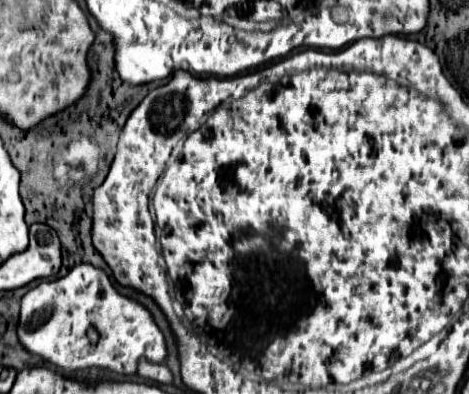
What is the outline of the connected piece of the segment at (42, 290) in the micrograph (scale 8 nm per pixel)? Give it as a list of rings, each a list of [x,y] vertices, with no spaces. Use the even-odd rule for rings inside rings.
[[[79,264],[63,278],[53,280],[51,284],[41,282],[39,286],[31,288],[23,296],[17,336],[31,354],[39,354],[45,360],[49,360],[55,366],[61,366],[65,370],[101,366],[101,368],[117,372],[117,374],[135,374],[137,360],[141,356],[145,356],[149,362],[155,362],[155,364],[163,364],[165,356],[167,356],[165,338],[163,338],[161,330],[157,328],[157,324],[153,322],[153,316],[135,300],[121,296],[111,286],[107,274],[91,264]]]

